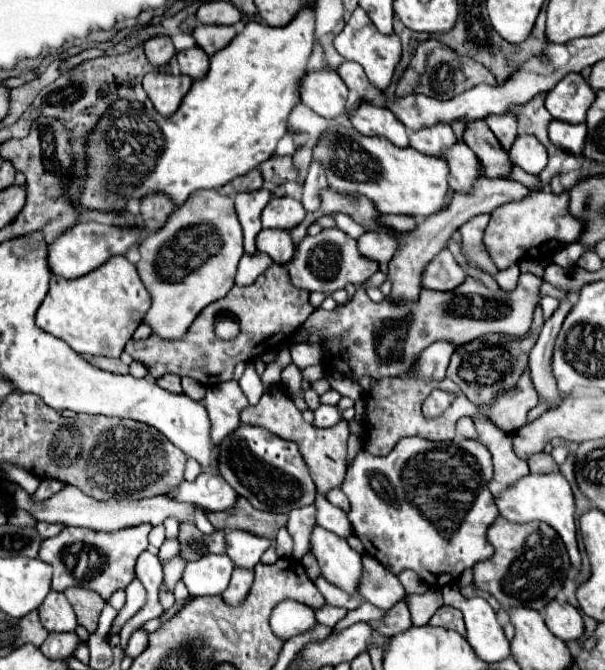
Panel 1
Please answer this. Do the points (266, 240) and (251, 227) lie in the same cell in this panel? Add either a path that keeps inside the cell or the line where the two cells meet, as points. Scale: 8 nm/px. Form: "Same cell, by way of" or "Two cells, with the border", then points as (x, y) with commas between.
Two cells, with the border (258, 252), (256, 246), (256, 238), (257, 235), (262, 231), (262, 228)

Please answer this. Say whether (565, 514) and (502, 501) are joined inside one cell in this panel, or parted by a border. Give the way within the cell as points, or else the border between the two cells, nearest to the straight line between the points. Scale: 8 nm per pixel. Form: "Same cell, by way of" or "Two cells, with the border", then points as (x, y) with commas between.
Same cell, by way of (533, 500)

